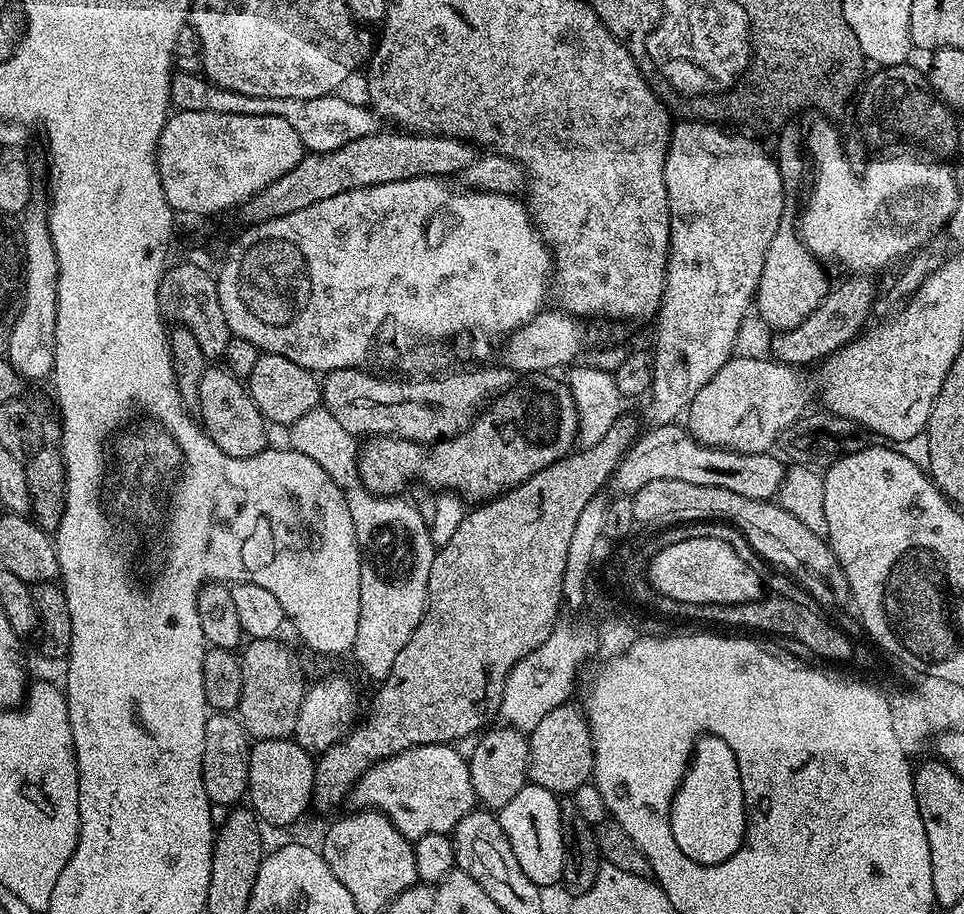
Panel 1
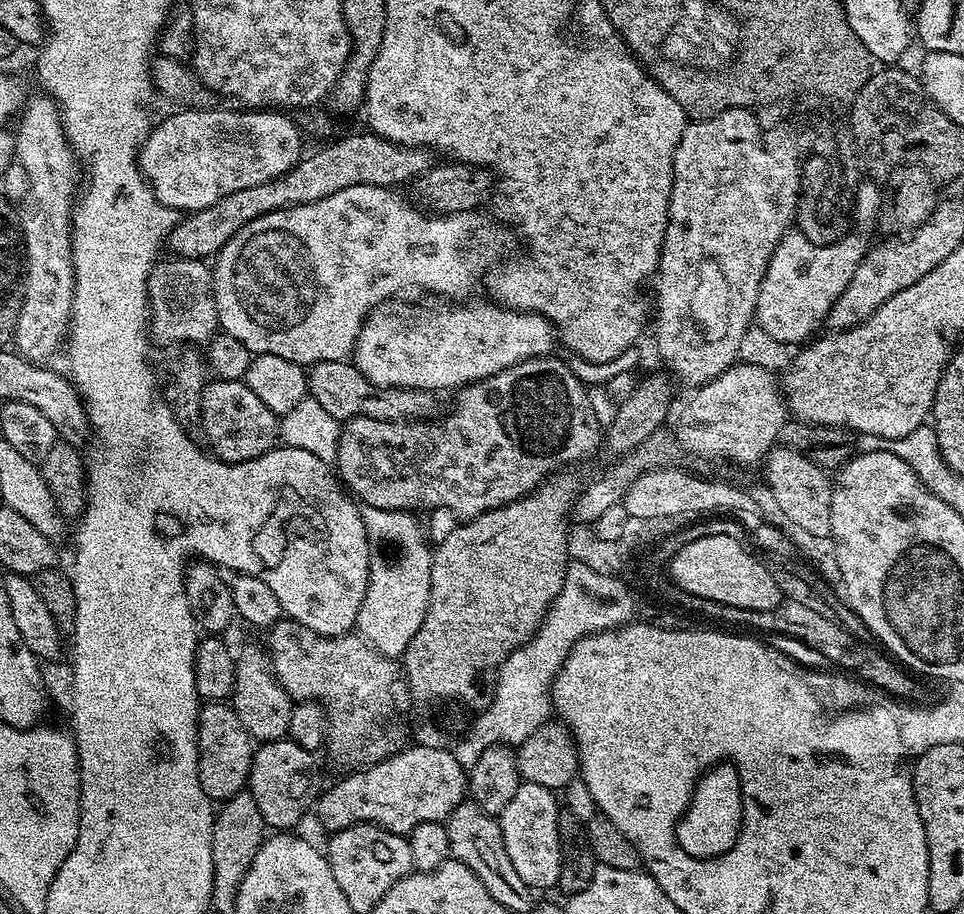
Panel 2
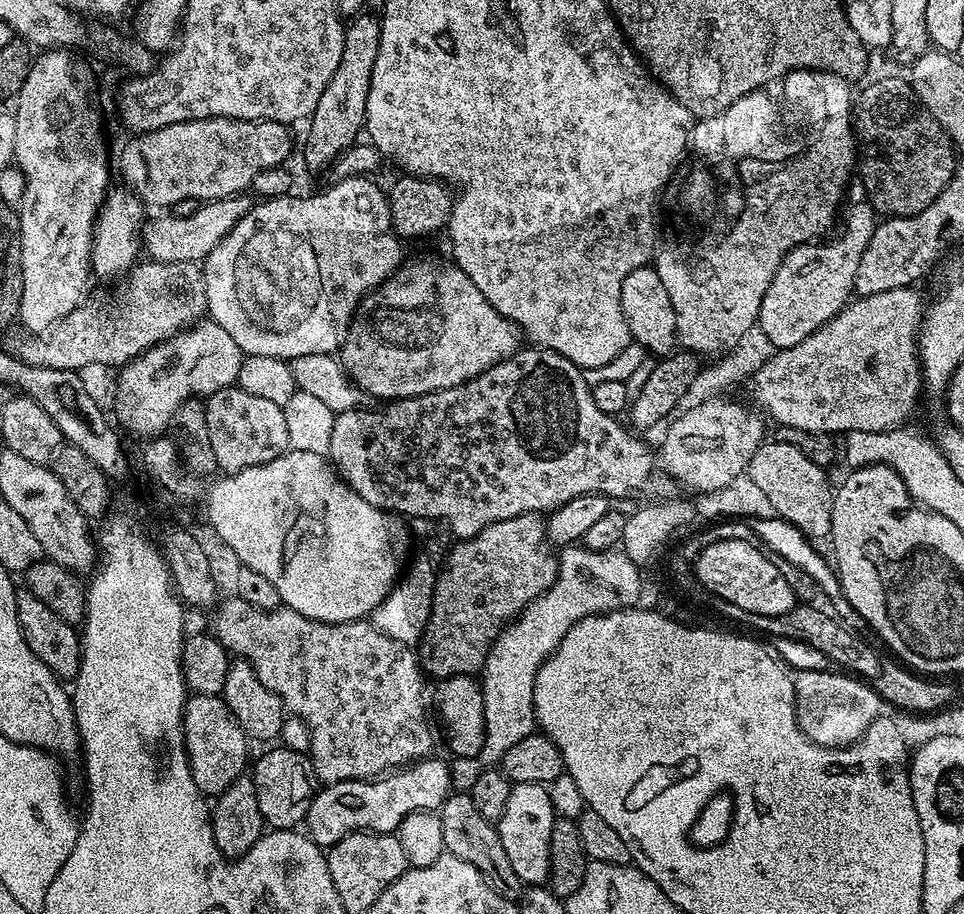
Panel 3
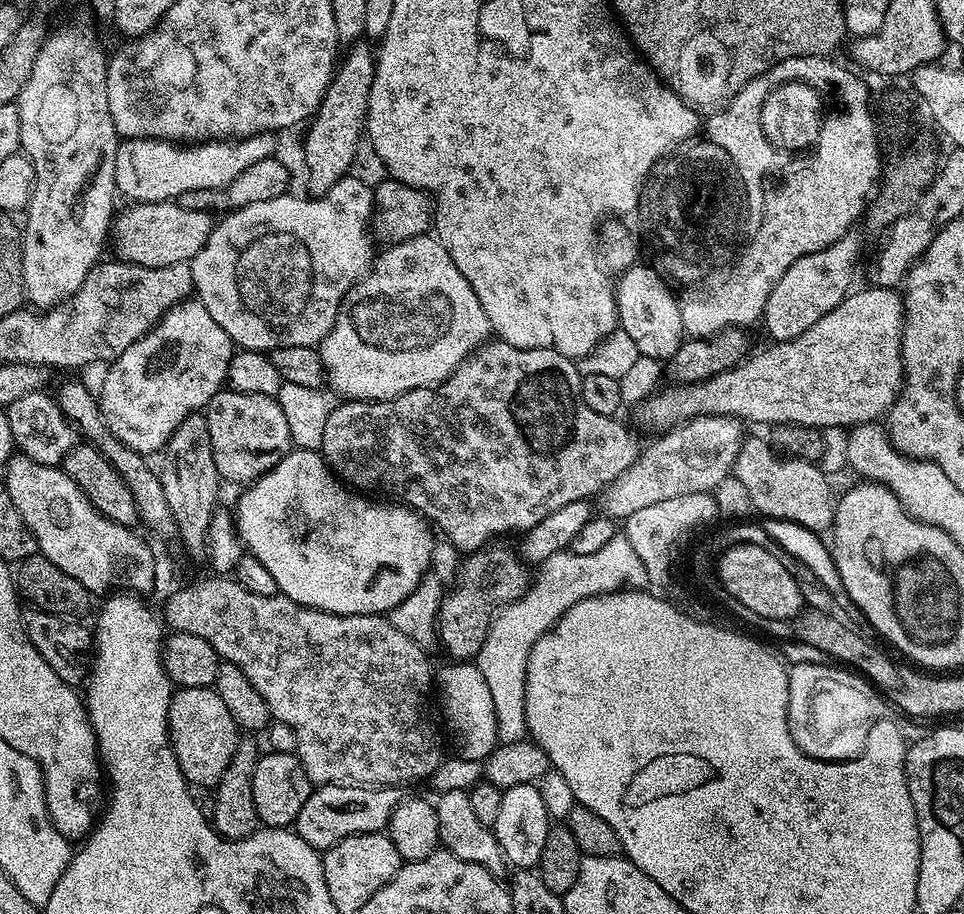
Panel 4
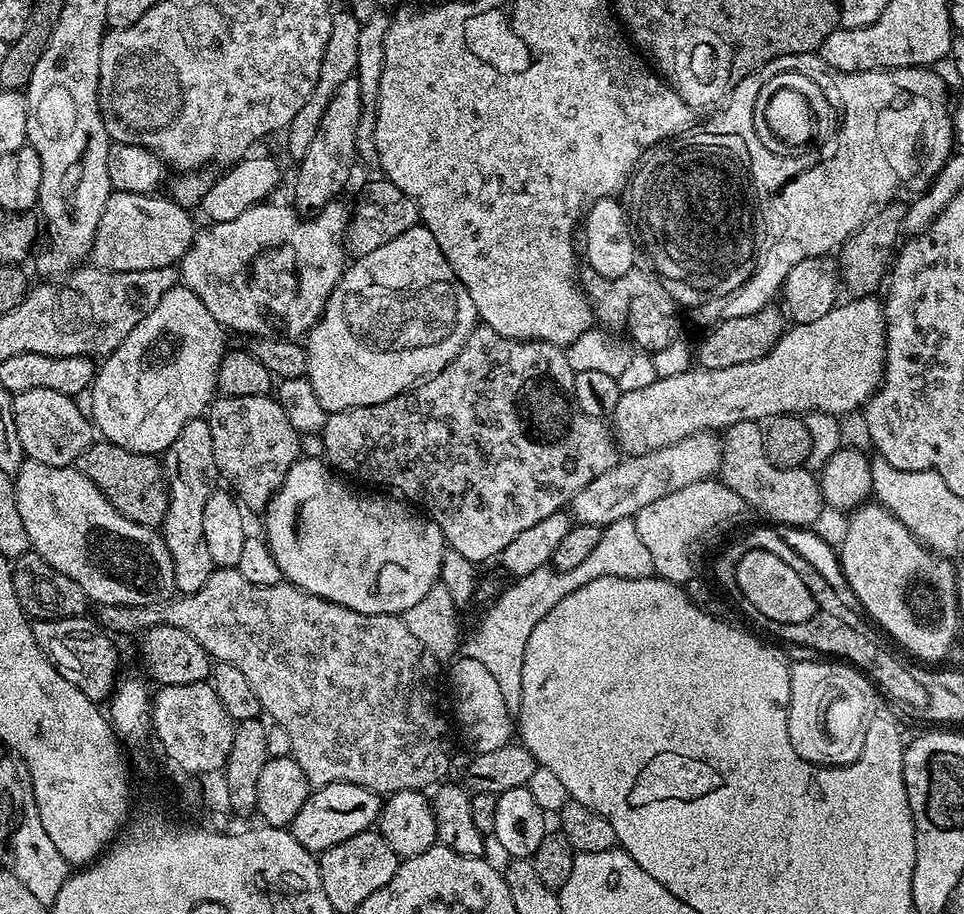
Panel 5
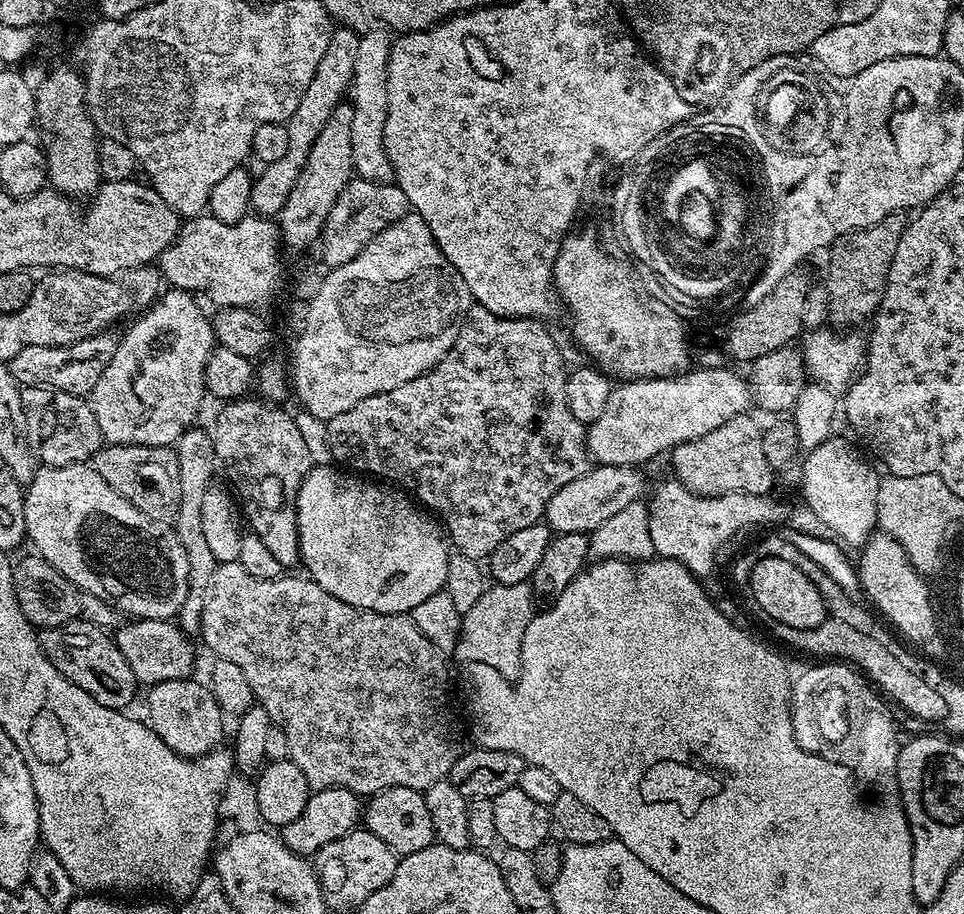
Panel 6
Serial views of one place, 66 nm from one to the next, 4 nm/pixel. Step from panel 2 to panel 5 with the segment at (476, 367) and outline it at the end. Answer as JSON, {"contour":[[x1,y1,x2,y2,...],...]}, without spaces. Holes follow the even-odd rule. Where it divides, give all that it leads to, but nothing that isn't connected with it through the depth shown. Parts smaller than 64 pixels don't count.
{"contour":[[419,222,412,228,403,231,392,241,386,242,384,246,379,246,378,250,373,250,364,257,355,257,345,267,344,273,340,276,340,281,334,286,334,290,326,302,324,313,320,315,316,325,306,334,306,351,308,353,306,379,311,389,314,390,314,398,318,398,318,402,321,403,327,413,350,410,358,406,374,406,378,402,386,402,410,388,415,388,417,384,437,376,454,359,458,350,462,350,466,338,470,338,470,334,477,327,476,307,474,302,470,302,470,294,466,290,466,286,462,286,458,274,454,274,450,262,446,262,446,254,442,254,438,242,434,242,434,234,430,234,430,230]]}

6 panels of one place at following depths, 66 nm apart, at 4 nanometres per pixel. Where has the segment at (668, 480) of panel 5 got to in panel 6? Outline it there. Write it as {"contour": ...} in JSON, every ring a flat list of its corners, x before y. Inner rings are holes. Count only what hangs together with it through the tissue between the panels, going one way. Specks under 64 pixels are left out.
{"contour":[[596,464,589,467,574,482,566,482,554,498,546,506,543,519,553,533,582,532,590,534,606,522,606,518,614,518,618,510,625,506,637,503,644,492,644,476,639,467,610,466,609,464]]}

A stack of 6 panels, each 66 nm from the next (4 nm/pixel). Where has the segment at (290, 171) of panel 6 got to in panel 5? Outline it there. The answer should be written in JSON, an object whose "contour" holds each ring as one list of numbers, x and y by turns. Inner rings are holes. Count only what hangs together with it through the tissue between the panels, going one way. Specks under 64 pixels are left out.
{"contour":[[333,11,330,22,330,38,326,42,326,50,322,54,322,70,318,70,318,82,302,110,294,114,294,118,288,123,286,135,288,135,288,152,293,158,299,158,306,154,310,147,310,141,314,133,318,131,318,122,322,122,322,114,326,114,326,106,330,106,330,98,342,86,342,82,353,79,358,66,358,34,362,23,361,17,355,11]]}

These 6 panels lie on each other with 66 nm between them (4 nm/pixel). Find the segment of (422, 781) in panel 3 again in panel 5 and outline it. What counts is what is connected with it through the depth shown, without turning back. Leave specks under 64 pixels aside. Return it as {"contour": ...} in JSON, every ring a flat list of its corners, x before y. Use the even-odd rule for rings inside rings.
{"contour":[[334,782,309,791,302,810,298,810,298,814,292,819,290,831,294,838,298,838,298,842,302,842,306,851,319,854,330,850,330,846,338,846,338,842,346,842,346,838,354,838,354,834,369,831,379,821,381,807,381,797,372,789,363,788,350,782]]}

